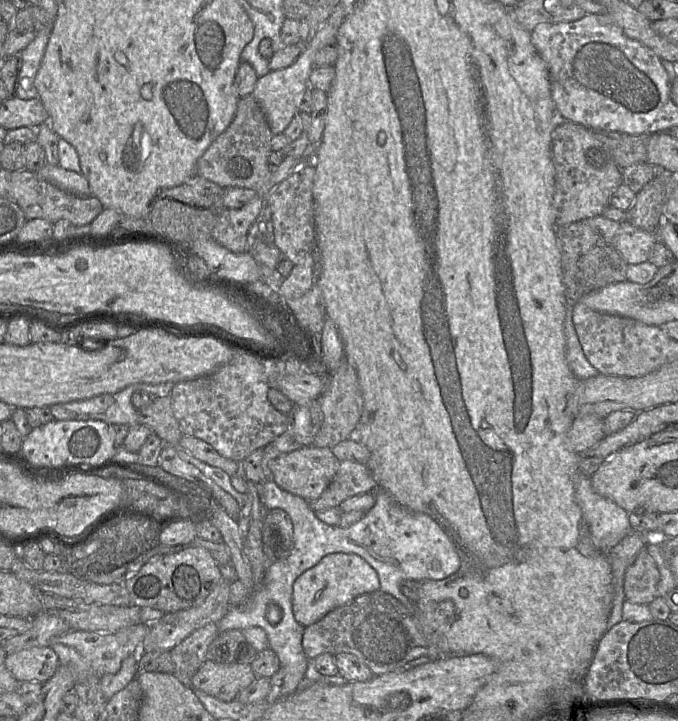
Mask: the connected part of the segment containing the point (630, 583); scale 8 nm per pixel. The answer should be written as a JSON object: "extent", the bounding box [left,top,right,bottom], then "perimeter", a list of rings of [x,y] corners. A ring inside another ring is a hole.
{"extent":[623,548,660,605],"perimeter":[[[643,548],[625,572],[623,582],[625,600],[648,605],[656,597],[659,579],[660,573],[654,559]]]}

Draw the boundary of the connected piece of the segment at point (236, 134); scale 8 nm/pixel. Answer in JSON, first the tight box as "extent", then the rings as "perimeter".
{"extent":[196,95,271,197],"perimeter":[[[248,95],[240,97],[235,116],[227,129],[220,134],[197,161],[196,174],[223,188],[241,187],[258,191],[264,197],[270,188],[271,170],[268,156],[271,152],[270,130],[259,103]]]}

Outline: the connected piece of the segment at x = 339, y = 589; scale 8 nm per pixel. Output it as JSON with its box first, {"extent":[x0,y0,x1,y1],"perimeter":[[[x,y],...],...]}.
{"extent":[292,553,379,628],"perimeter":[[[333,553],[323,557],[315,566],[302,573],[292,586],[292,612],[304,628],[334,609],[350,603],[356,597],[378,591],[379,578],[375,570],[355,554]]]}

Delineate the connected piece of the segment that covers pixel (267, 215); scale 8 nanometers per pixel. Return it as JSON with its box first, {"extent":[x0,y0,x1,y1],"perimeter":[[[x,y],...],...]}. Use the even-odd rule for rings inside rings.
{"extent":[247,203,280,269],"perimeter":[[[266,203],[249,230],[247,252],[261,266],[276,269],[280,250],[274,241],[271,210]]]}

